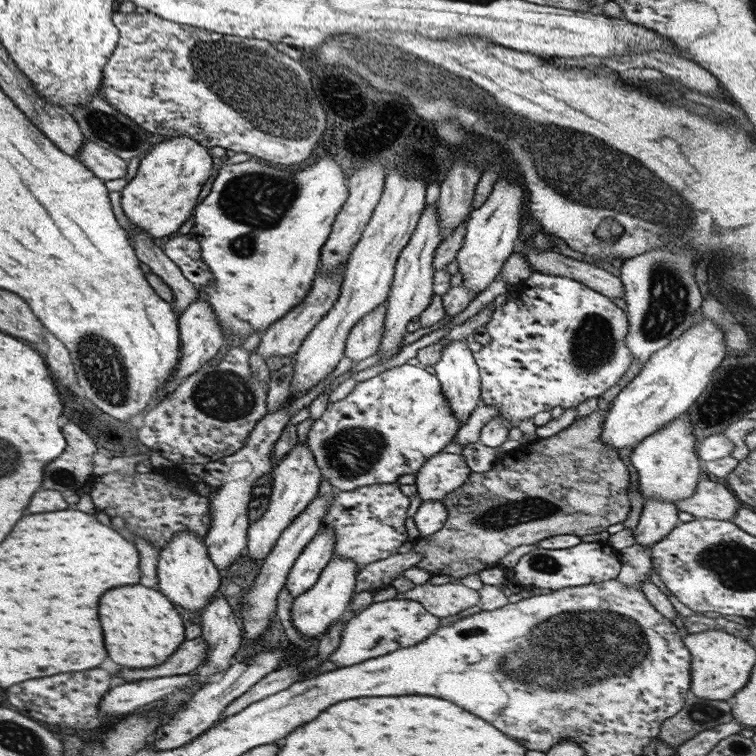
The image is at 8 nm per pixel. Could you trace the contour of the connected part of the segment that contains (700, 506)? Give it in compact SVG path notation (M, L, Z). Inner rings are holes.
M701 477L695 484L695 492L689 498L677 500L677 511L683 511L695 519L731 521L741 503L734 500L734 494L725 486L712 481L711 477Z

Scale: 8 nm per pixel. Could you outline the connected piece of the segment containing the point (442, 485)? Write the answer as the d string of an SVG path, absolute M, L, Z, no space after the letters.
M439 451L437 454L427 458L417 471L417 474L414 474L416 495L421 503L424 501L441 501L445 494L459 488L467 480L469 473L469 468L461 455Z

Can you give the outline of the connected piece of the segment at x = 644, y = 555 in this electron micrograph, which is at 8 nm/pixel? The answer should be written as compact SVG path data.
M632 543L617 553L620 562L619 574L616 578L625 586L641 591L641 582L649 578L652 566L650 565L651 548Z

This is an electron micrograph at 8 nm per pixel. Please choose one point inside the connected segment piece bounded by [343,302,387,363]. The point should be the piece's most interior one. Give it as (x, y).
(362, 341)

